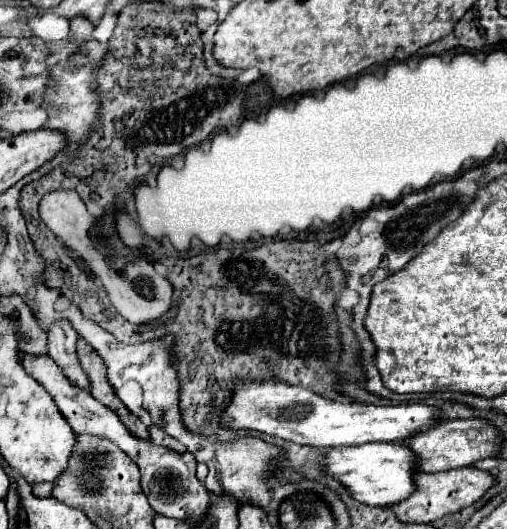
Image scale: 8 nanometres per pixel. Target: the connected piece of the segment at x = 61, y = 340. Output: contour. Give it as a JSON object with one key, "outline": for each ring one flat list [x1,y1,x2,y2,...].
{"outline":[[55,325,49,333,49,355,59,365,67,381,79,389,89,387,89,377,83,373,77,359,77,337,71,333,71,325]]}

